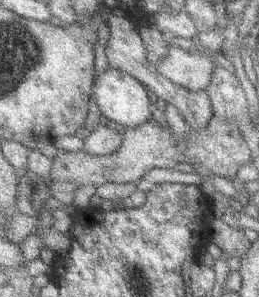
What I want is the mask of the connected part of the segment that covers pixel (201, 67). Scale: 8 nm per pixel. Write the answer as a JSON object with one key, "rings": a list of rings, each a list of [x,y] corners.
{"rings":[[[172,44],[169,54],[156,63],[158,71],[175,84],[192,91],[206,90],[217,62],[203,51],[188,51]]]}

